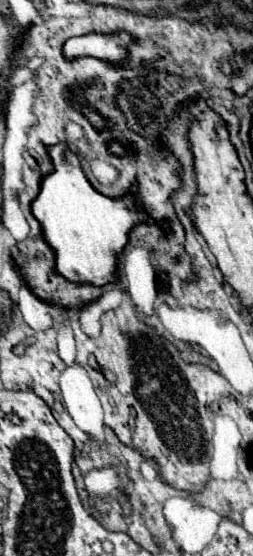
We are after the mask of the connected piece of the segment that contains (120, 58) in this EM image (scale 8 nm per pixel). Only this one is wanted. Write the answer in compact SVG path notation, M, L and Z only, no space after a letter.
M127 31L87 33L81 37L67 39L61 51L67 61L75 61L81 57L95 57L99 61L109 63L113 69L123 69L131 59L129 45L133 43L135 37L131 37Z

